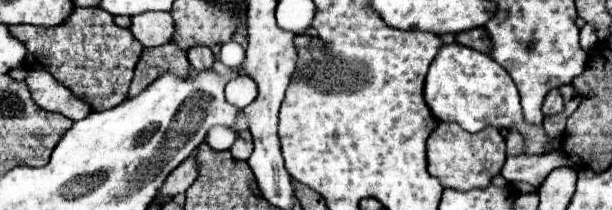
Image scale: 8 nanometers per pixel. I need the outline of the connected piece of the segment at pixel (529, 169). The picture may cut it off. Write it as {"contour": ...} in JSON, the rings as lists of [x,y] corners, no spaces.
{"contour":[[[551,150],[547,154],[519,154],[505,160],[501,176],[509,182],[529,182],[539,186],[547,174],[557,166],[577,164],[577,158],[567,158],[561,150]]]}

